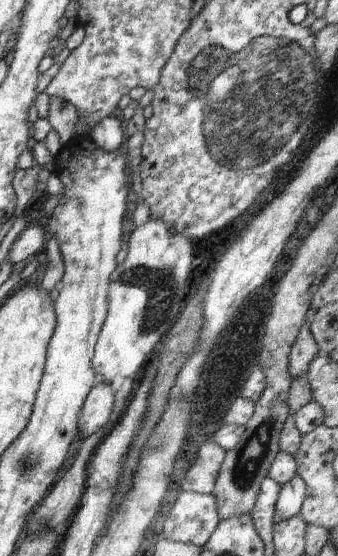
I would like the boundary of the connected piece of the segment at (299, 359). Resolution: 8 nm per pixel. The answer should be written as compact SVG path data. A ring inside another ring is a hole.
M304 320L289 353L288 371L290 376L293 379L305 377L311 361L319 354L321 354L321 350L311 334L310 322Z

